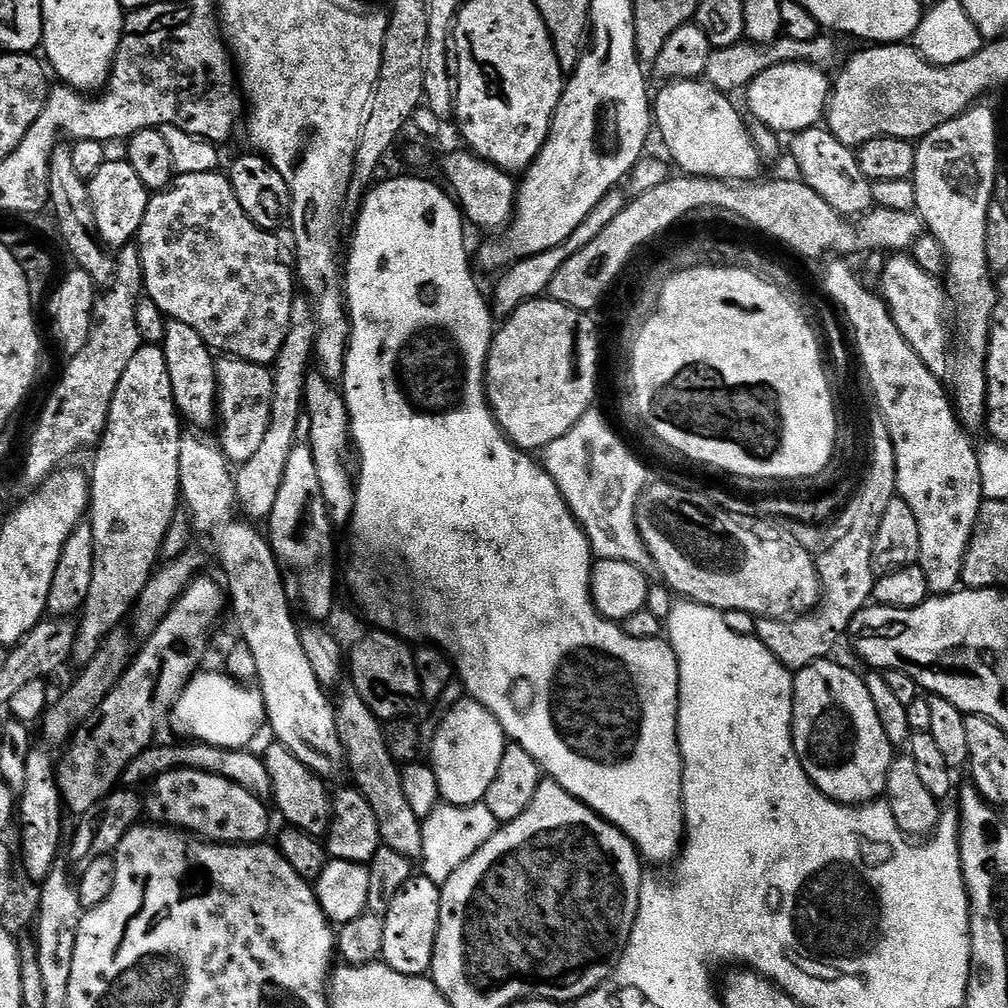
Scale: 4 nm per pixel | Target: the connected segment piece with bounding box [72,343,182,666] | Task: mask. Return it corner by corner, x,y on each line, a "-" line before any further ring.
141,343
140,349
134,358
126,365
126,370
122,370
122,378
118,378
118,390
114,390
114,398
110,402
110,414
104,427
104,432
100,435
99,444
95,445
94,453
96,457
92,460
92,472
90,468
90,523
94,534
94,575
90,581
90,594
86,594
84,607
78,613
78,623
76,625
76,641
72,651
72,660
80,663
80,666
87,666
100,655
102,649
109,643
112,631
123,622
129,619
130,613
136,607
136,600
146,590
146,582
150,582
152,573
156,571
162,560
164,551
164,539
170,530
173,520
177,519
176,507
181,507
180,499
180,475
178,474
178,450
180,449
180,438
182,435
182,417
176,410
176,399
174,398
174,386
170,382
170,366
166,366
166,354
159,344

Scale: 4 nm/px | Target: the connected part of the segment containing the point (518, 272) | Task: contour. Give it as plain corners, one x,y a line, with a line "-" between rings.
623,191
607,192
602,198
602,202
598,202
598,206
594,206
594,210
590,210
590,214
578,226
578,230
574,230
574,234
570,234
570,238
566,238
564,244
559,244
533,256
526,256
523,260
517,260
511,266
503,269
502,275
499,277
501,280
496,284
494,298
492,297
495,315
507,318
514,310
518,310
518,306
531,300
541,299
547,293
550,282
554,280
554,274
562,268
563,263
574,258
574,254
578,254
578,250
582,250
582,246
594,242
594,238
598,238
598,234
602,234
602,230
606,226
610,226
610,222
614,222
614,218
618,218
625,203
626,196

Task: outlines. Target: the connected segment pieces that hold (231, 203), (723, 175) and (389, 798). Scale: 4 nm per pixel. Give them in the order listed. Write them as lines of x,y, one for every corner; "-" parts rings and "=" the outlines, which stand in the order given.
217,170
179,174
163,192
149,195
138,233
144,292
168,320
186,322
190,330
198,330
217,353
271,366
290,330
292,304
298,299
294,264
280,247
275,231
250,222
238,202
238,194
234,194
231,179
222,173
=
697,78
694,80
674,80
663,85
664,89
660,93
655,93
654,96
654,128
658,133
660,131
660,136
664,139
664,148
666,151
672,155
670,157
671,163
677,164
679,171
681,173
687,174
689,176
707,176
710,180
755,180
761,175
760,167
762,167
762,161
758,150
754,146
754,142
750,138
748,133
748,127
744,124
744,116
742,112
739,112
734,105
731,104
729,97
725,93
714,90
707,82
703,79
=
351,686
339,689
340,701
335,701
336,725
338,726
338,738
342,738
344,758
347,771
352,771
351,783
370,802
370,810
374,810
374,818
378,818
378,830
383,847
390,850
398,850
406,859
413,862
423,857
422,852
422,821
418,814
414,814
413,807
402,790
402,778
400,777
401,765
386,750
386,738
384,737
384,724
379,716
375,716
362,702
362,698

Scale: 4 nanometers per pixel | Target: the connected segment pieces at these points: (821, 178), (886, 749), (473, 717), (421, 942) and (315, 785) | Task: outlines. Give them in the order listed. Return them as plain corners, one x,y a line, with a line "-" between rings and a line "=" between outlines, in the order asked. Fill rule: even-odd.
817,126
795,133
792,140
792,160
796,163
799,179
803,180
810,190
822,194
834,210
849,218
859,218
873,207
873,181
862,174
862,166
858,166
853,149
846,147
827,127
=
829,658
819,660
810,666
806,666
801,672
795,673
792,682
792,741
794,750
814,786
822,790
830,799
836,800
839,804
851,804
859,806
879,801
884,796
886,790
886,778
890,774
890,766
894,759
894,749
892,744
886,738
886,730
882,730
882,722
878,722
878,710
874,710
874,702
870,699
870,690
866,690
864,685
864,676
861,673
851,672
844,664
835,664
835,659
=
464,698
461,704
454,705
445,714
444,721
432,740
430,767
438,778
441,801
454,806
481,803
498,775
498,766
502,766
505,747
504,727
490,710
471,698
=
414,874
392,896
390,910
386,914
386,942
384,943
383,963
403,976
424,976
432,971
434,946
438,938
440,925
440,890
441,885
435,884
423,874
=
272,742
269,743
268,752
263,753
266,770
270,770
272,783
272,800
274,808
280,811
283,823
290,828
297,828
311,836
327,837
328,827
332,821
332,796
323,779
317,776
290,754
286,746

